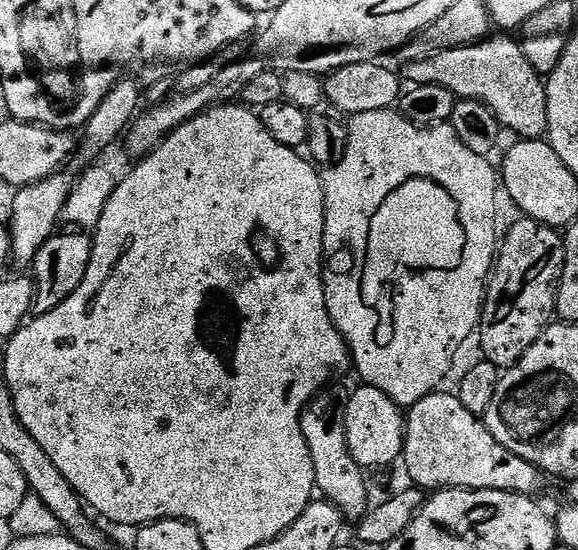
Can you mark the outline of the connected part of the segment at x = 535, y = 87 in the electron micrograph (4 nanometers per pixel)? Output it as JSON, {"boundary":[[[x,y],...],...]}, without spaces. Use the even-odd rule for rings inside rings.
{"boundary":[[[498,34],[493,38],[479,40],[476,44],[464,44],[437,52],[426,60],[417,60],[405,65],[405,79],[410,79],[411,85],[435,84],[452,90],[458,100],[475,100],[488,106],[496,114],[499,124],[507,133],[515,132],[515,137],[523,140],[537,140],[547,135],[548,102],[546,101],[546,86],[543,77],[534,69],[532,62],[524,58],[524,50],[517,39],[509,40],[509,35]]]}

